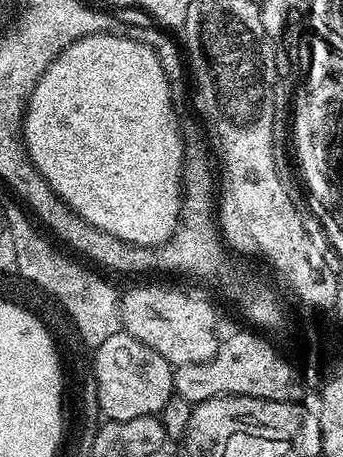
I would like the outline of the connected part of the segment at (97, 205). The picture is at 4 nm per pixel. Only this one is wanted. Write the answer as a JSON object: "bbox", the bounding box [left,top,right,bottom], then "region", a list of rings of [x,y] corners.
{"bbox":[24,32,184,246],"region":[[[93,32],[80,40],[75,40],[69,48],[62,50],[58,58],[48,65],[40,81],[34,86],[28,107],[24,110],[24,148],[34,166],[42,174],[42,178],[64,201],[75,210],[90,226],[98,226],[98,230],[106,230],[106,234],[114,234],[114,238],[122,238],[131,244],[150,246],[166,242],[174,234],[176,225],[182,215],[182,185],[184,183],[184,133],[182,120],[178,115],[178,106],[172,100],[172,91],[162,68],[155,48],[146,46],[137,40],[131,40],[126,34],[114,36],[110,32]]]}

